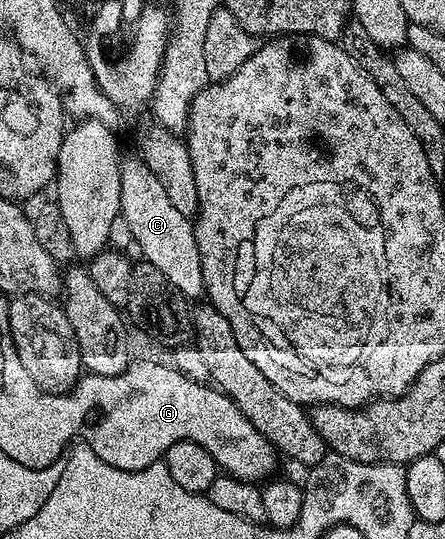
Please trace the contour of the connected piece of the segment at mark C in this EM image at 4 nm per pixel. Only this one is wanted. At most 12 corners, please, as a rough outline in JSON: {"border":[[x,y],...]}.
{"border":[[140,157],[120,215],[141,259],[189,301],[205,295],[194,220]]}

